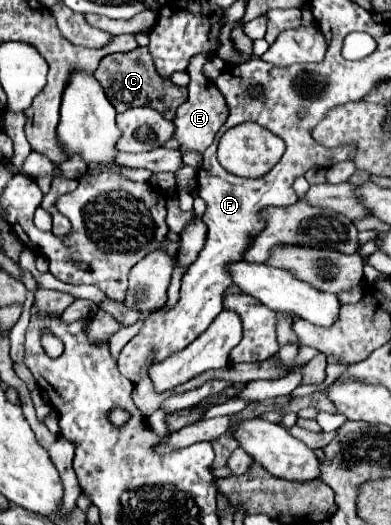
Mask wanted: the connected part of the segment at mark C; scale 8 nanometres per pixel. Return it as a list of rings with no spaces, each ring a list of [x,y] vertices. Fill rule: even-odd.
[[[136,48],[126,54],[106,56],[100,62],[94,78],[98,78],[100,86],[104,88],[106,98],[112,102],[116,112],[124,112],[134,106],[150,106],[150,108],[158,110],[166,120],[174,120],[176,108],[180,104],[184,104],[184,100],[188,98],[186,88],[180,88],[172,80],[164,80],[156,74],[156,68],[154,68],[148,48]]]

